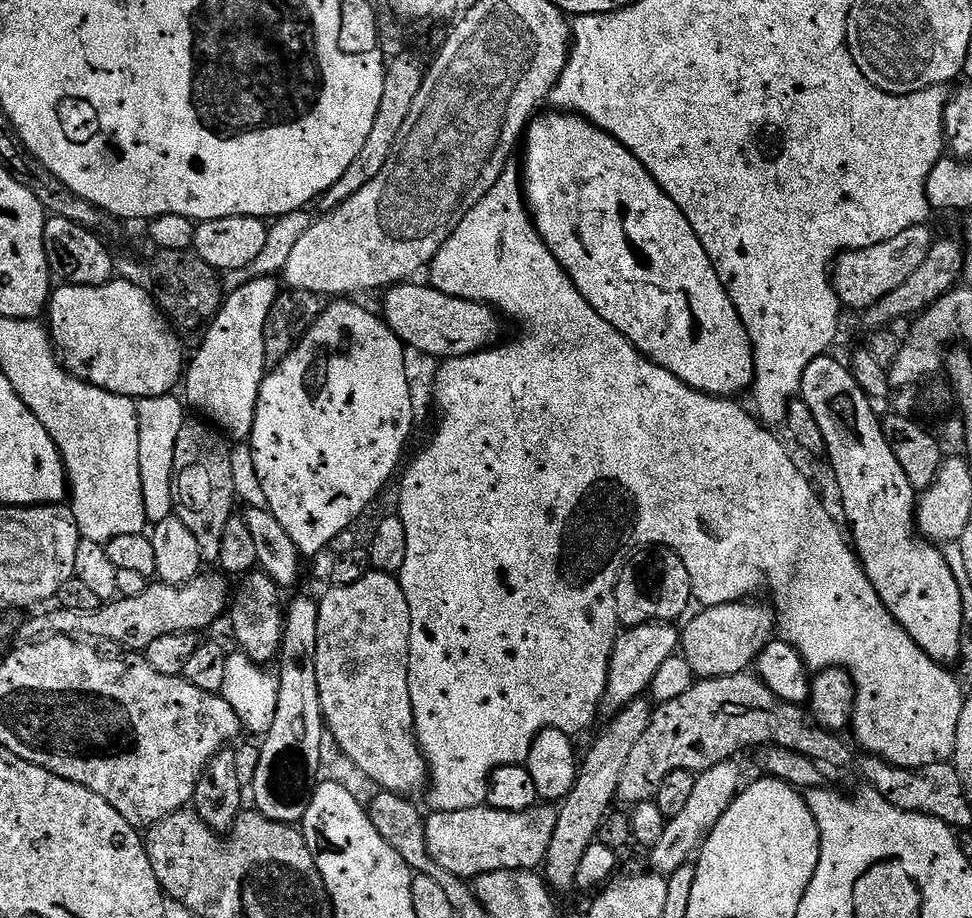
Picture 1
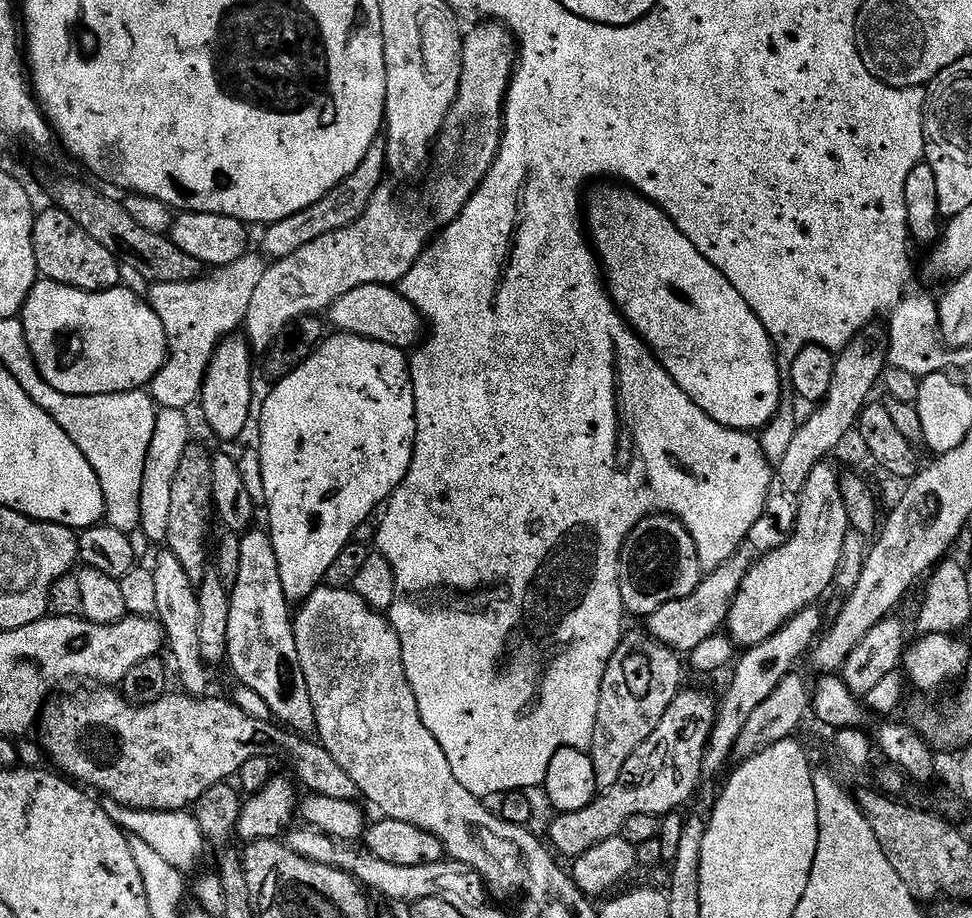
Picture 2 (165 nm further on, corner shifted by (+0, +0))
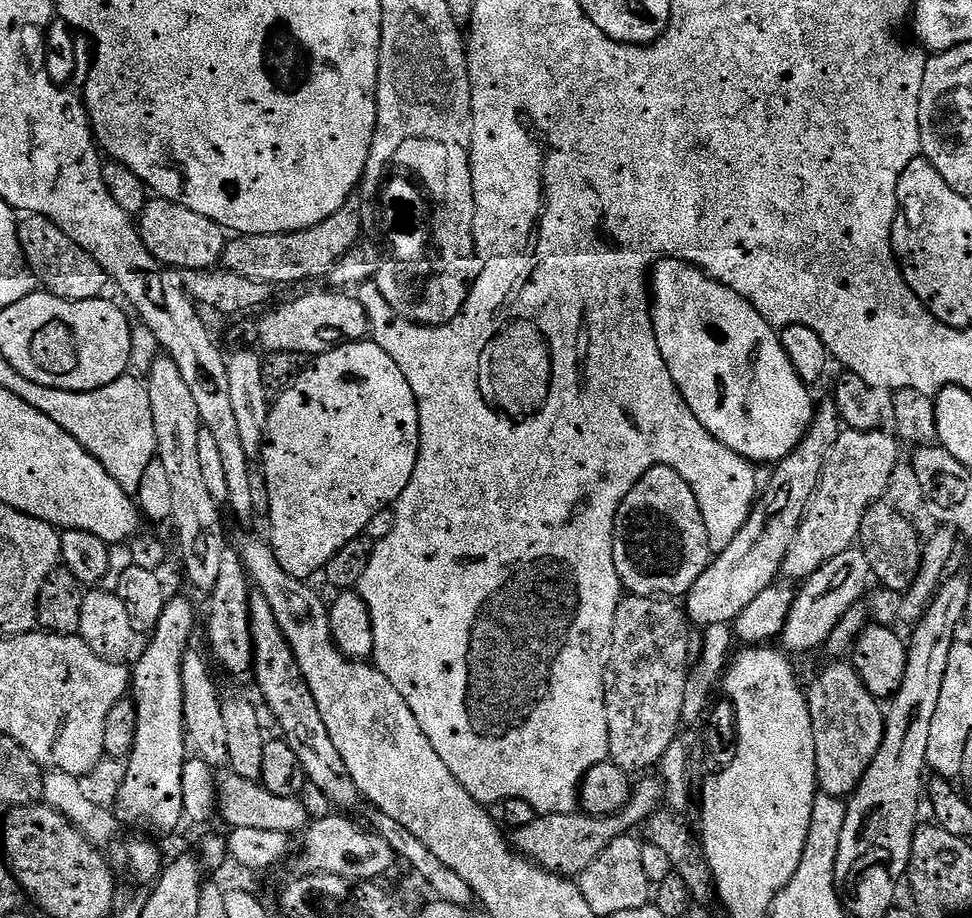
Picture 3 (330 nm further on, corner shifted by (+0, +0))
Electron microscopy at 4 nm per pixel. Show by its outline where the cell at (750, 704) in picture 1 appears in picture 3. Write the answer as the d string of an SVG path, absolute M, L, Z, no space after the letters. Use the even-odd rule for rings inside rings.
M659 779L644 780L632 790L628 807L615 816L589 816L587 814L560 814L558 816L537 815L530 826L515 829L511 833L510 843L517 853L523 854L539 868L565 878L579 877L581 872L606 850L608 843L619 836L629 835L633 830L647 822L661 807L664 797L664 785Z

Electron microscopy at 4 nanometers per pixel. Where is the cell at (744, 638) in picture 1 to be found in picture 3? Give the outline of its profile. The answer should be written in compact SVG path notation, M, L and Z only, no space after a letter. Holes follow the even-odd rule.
M888 430L841 431L824 467L818 490L808 503L804 521L784 559L782 576L785 581L808 580L826 562L830 562L830 558L842 554L857 543L859 526L862 525L867 508L885 499L891 474L902 459L900 448L902 449L901 441Z

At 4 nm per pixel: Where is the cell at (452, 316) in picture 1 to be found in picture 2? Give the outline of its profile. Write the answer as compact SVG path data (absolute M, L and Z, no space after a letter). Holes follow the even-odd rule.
M367 284L342 294L327 309L327 319L337 333L361 336L367 340L377 340L401 350L412 350L421 343L426 325L419 310L395 287L386 284ZM329 316L329 317L328 317Z

